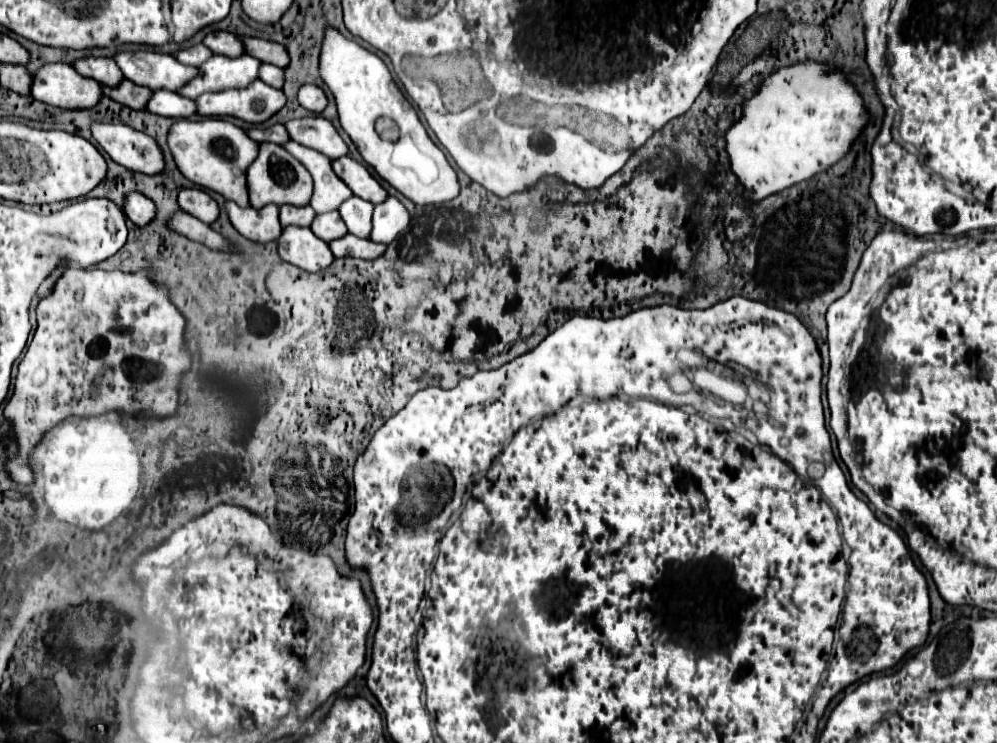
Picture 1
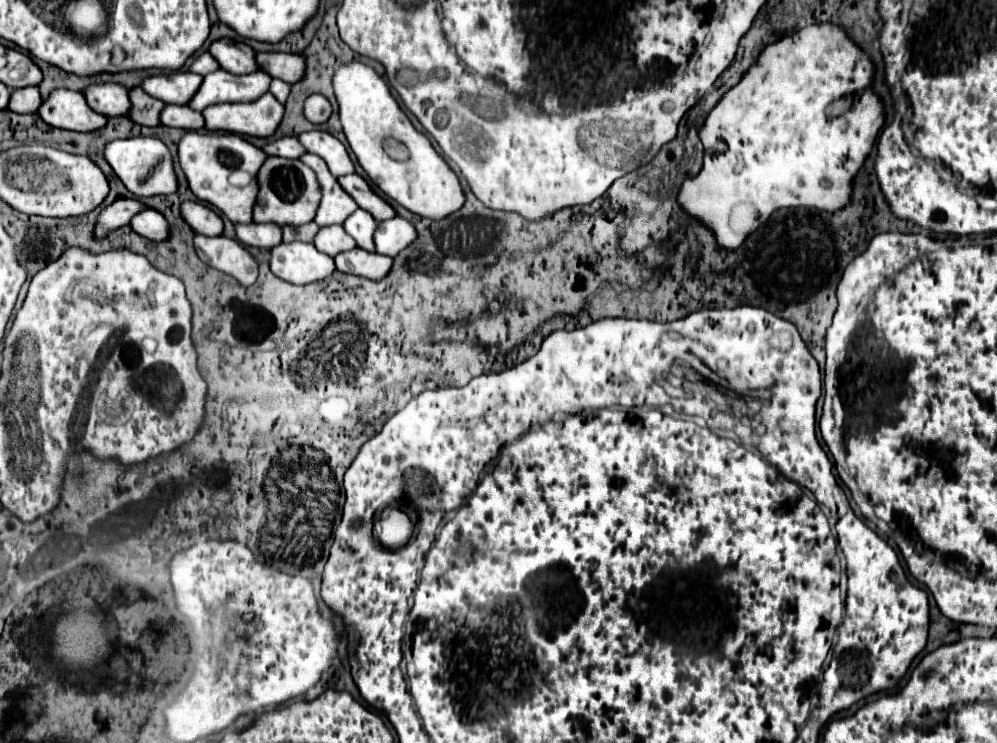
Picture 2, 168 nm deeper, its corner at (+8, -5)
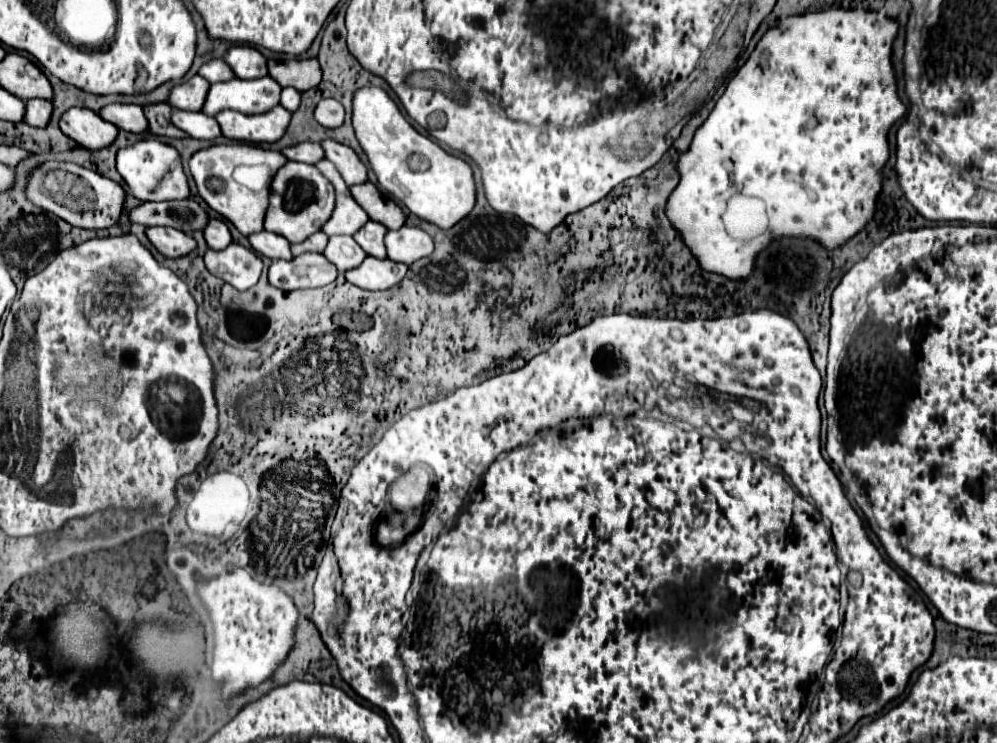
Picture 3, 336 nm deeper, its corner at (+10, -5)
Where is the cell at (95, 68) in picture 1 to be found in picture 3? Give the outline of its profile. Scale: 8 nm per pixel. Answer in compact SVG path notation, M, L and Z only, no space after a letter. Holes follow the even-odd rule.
M111 103L101 107L99 117L113 123L119 129L131 131L131 133L143 133L147 131L147 119L143 115L143 109L139 105L127 105L127 103Z

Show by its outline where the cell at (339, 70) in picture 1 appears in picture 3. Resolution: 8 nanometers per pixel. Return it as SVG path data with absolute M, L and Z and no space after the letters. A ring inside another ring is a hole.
M361 87L357 89L357 93L353 93L351 123L381 189L403 201L411 213L429 223L435 223L441 229L449 229L451 225L467 217L467 213L475 205L475 183L471 167L463 159L443 151L429 137L419 135L381 87ZM411 153L423 155L429 161L429 169L411 171L407 165Z

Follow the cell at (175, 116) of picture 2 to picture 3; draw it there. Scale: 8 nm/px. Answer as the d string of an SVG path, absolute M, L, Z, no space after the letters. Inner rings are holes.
M175 109L173 111L173 125L179 127L181 131L185 131L189 137L195 139L215 139L221 135L221 129L217 125L217 121L213 117L207 117L201 111L181 111Z

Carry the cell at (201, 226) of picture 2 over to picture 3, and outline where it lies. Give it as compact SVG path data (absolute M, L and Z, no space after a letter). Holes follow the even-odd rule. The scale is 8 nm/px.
M209 219L207 227L203 229L203 235L211 249L225 249L231 243L231 233L227 225L219 219Z

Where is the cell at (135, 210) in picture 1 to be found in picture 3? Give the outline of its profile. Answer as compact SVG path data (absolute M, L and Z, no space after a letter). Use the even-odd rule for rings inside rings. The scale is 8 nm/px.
M147 227L145 233L165 257L183 257L197 245L191 235L173 227Z

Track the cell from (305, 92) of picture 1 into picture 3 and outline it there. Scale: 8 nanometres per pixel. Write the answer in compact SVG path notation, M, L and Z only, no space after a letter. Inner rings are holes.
M325 99L321 103L317 103L315 107L315 121L321 123L323 127L329 127L329 129L335 129L343 123L345 119L345 109L341 107L341 103L337 103L335 99Z

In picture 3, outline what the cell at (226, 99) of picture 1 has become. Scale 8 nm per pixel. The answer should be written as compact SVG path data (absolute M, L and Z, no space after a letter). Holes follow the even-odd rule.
M275 105L273 109L257 115L245 115L239 111L219 111L215 115L221 133L235 141L249 143L275 143L283 137L285 127L289 125L291 111Z

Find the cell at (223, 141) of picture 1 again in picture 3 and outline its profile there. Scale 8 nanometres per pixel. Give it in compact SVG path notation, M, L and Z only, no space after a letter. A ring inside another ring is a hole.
M229 143L229 145L211 145L207 149L201 149L193 153L189 159L189 171L195 179L197 191L201 199L219 215L229 219L241 235L251 235L263 229L263 217L267 209L267 191L249 191L243 185L237 185L233 179L233 169L237 165L267 165L271 169L279 169L287 157L283 157L279 151L265 151L261 147L245 145L245 143Z

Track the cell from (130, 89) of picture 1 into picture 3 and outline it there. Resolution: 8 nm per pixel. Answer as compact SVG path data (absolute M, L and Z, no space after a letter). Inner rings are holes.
M149 103L143 107L145 117L149 121L149 131L153 135L165 135L165 137L187 137L181 129L173 127L171 123L171 111L173 107L167 103Z

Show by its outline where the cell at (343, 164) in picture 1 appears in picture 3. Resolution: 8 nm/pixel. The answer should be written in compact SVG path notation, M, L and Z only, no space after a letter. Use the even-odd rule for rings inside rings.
M361 183L349 187L353 199L365 209L369 219L383 223L387 229L399 229L405 223L403 211L395 205L395 201L381 197L377 187L373 183Z

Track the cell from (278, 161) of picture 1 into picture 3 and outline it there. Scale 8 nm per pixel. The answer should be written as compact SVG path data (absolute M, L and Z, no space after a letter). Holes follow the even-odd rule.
M287 161L273 177L269 191L269 207L265 213L265 229L283 235L291 243L299 243L319 231L329 219L335 205L333 185L315 169L315 165Z

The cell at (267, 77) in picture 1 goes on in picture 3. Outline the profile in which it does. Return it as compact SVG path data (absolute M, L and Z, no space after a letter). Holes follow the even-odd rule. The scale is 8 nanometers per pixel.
M293 87L281 89L281 101L279 101L279 103L281 103L287 111L297 109L297 107L299 107L299 101L301 101L301 95L299 95L297 89L293 89Z

